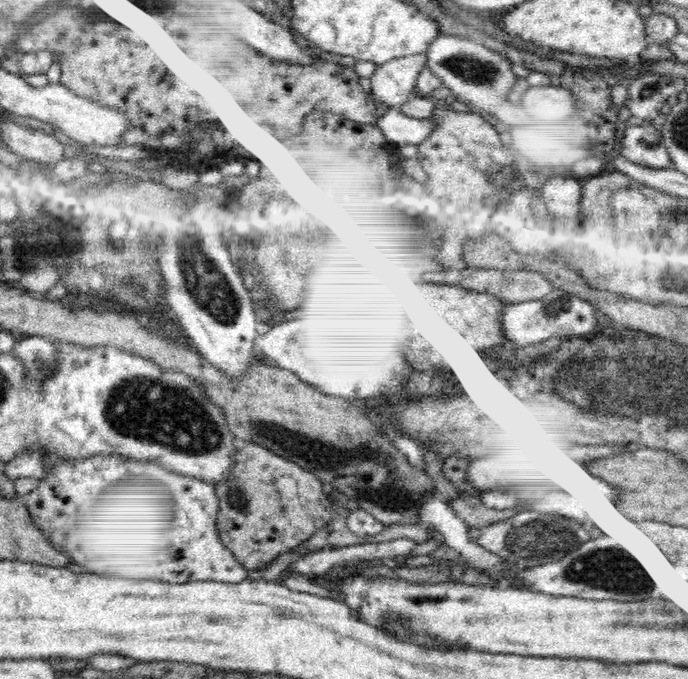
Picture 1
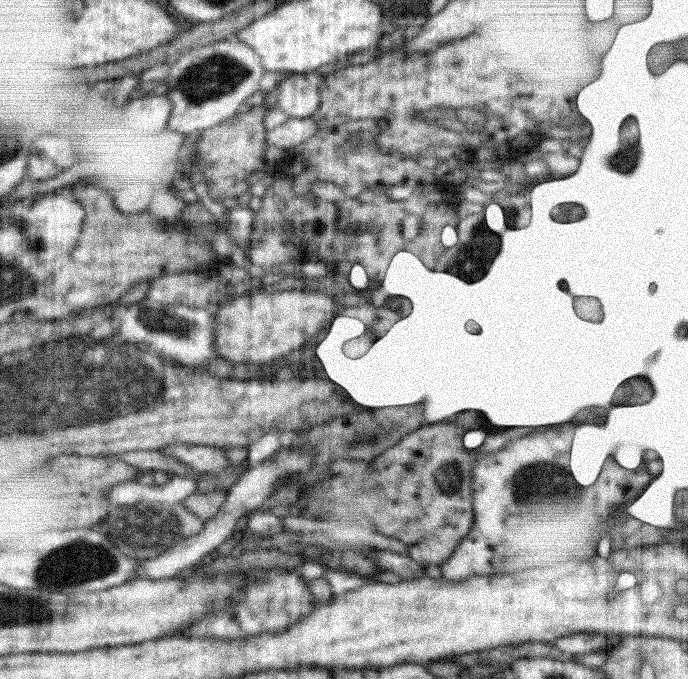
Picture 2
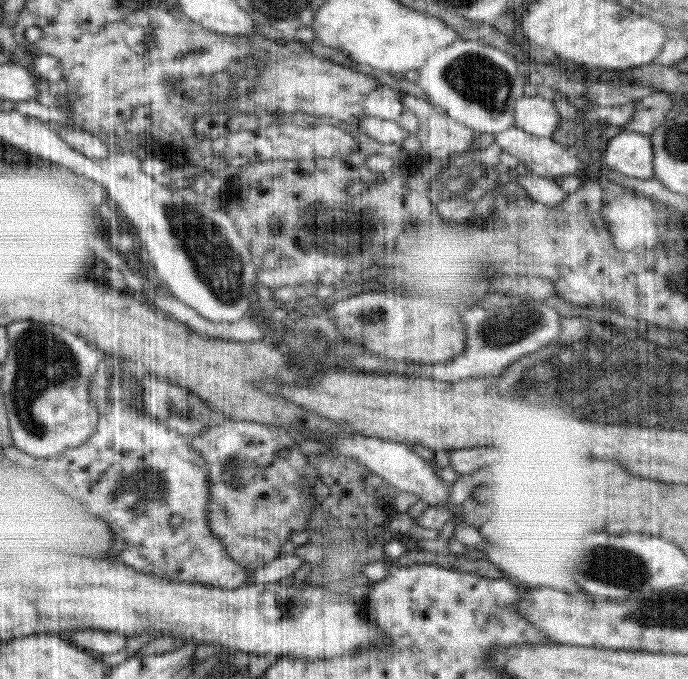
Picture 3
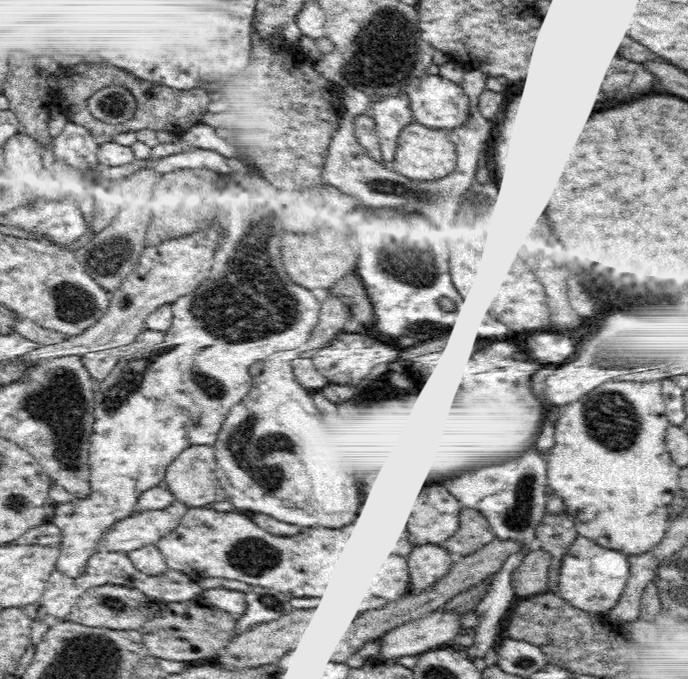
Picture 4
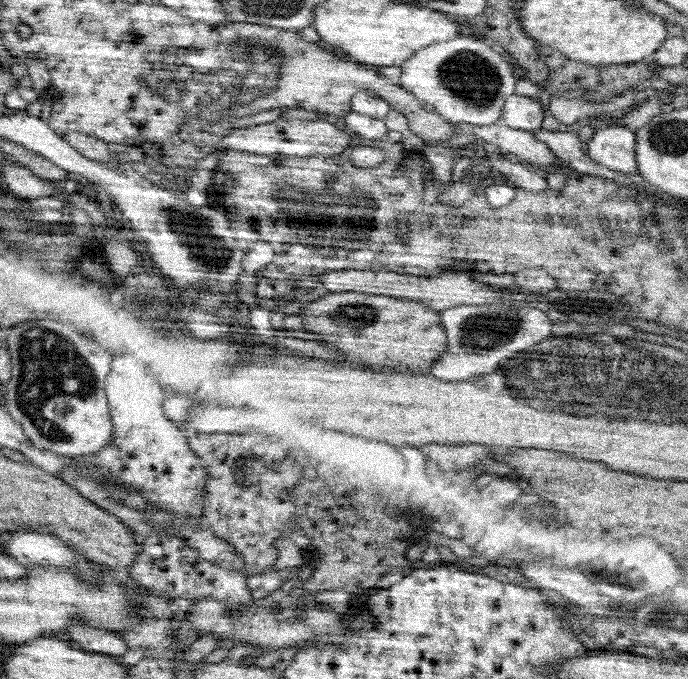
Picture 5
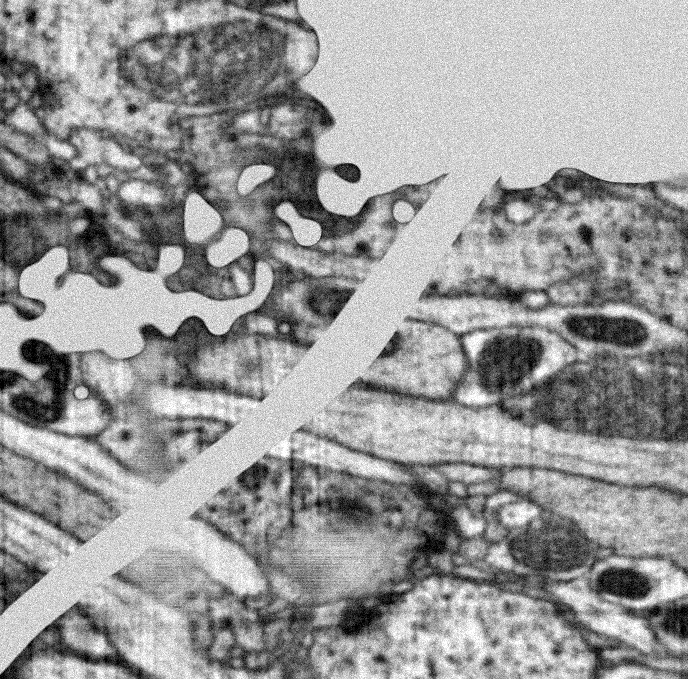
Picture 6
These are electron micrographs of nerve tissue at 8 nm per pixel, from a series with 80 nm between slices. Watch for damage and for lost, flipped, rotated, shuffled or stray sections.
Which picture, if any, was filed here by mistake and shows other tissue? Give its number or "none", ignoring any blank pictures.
4

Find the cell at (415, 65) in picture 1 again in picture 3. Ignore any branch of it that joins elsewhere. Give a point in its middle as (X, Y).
(387, 103)

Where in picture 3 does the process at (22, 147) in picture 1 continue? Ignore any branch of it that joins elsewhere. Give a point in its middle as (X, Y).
(92, 147)

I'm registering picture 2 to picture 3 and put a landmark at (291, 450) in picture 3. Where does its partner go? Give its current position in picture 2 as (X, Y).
(396, 450)

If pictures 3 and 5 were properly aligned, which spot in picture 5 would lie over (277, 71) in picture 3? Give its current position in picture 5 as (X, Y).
(268, 67)

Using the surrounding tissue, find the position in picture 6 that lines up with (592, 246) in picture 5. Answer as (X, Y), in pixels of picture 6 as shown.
(614, 263)

